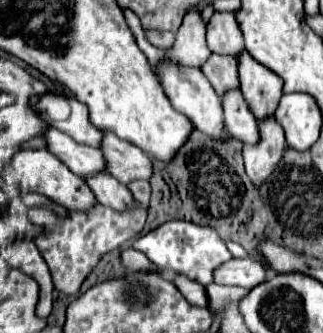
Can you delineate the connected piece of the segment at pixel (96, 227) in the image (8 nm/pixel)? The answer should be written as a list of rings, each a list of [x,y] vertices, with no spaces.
[[[135,180],[129,184],[129,190],[133,192],[133,198],[141,204],[141,208],[131,210],[129,214],[117,214],[115,210],[109,210],[101,204],[97,204],[89,214],[77,214],[71,212],[69,218],[57,218],[53,212],[43,210],[43,208],[31,208],[29,216],[33,222],[45,226],[45,234],[37,238],[37,248],[41,256],[45,258],[51,276],[53,276],[53,286],[61,290],[63,294],[77,294],[83,280],[89,276],[89,272],[97,266],[101,256],[105,252],[111,252],[125,244],[127,240],[135,238],[141,228],[145,226],[147,218],[147,206],[149,206],[149,196],[151,188],[147,180]]]

